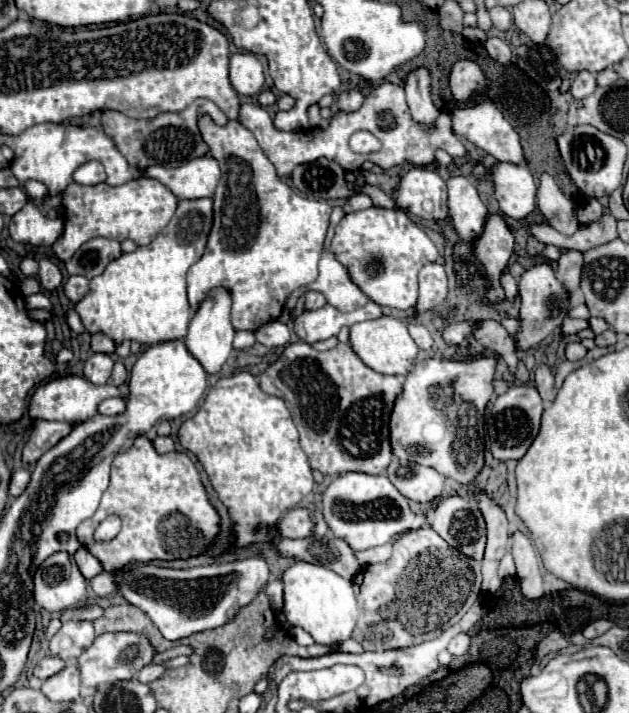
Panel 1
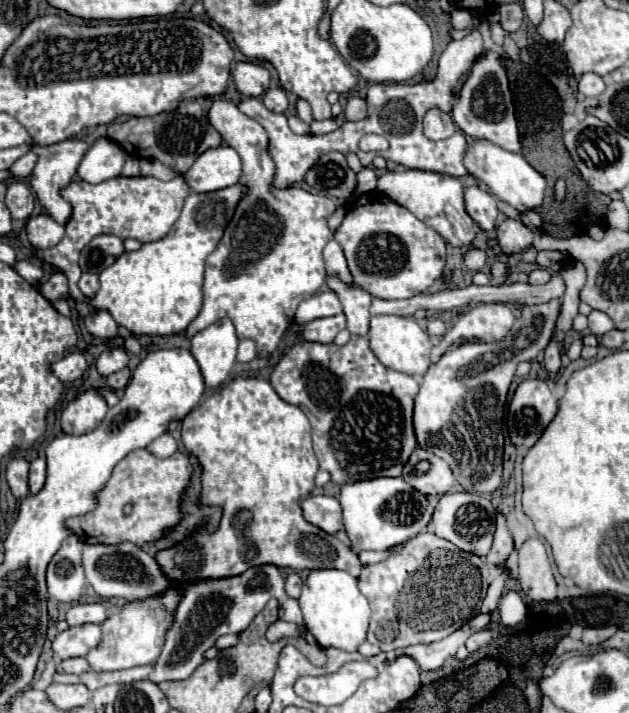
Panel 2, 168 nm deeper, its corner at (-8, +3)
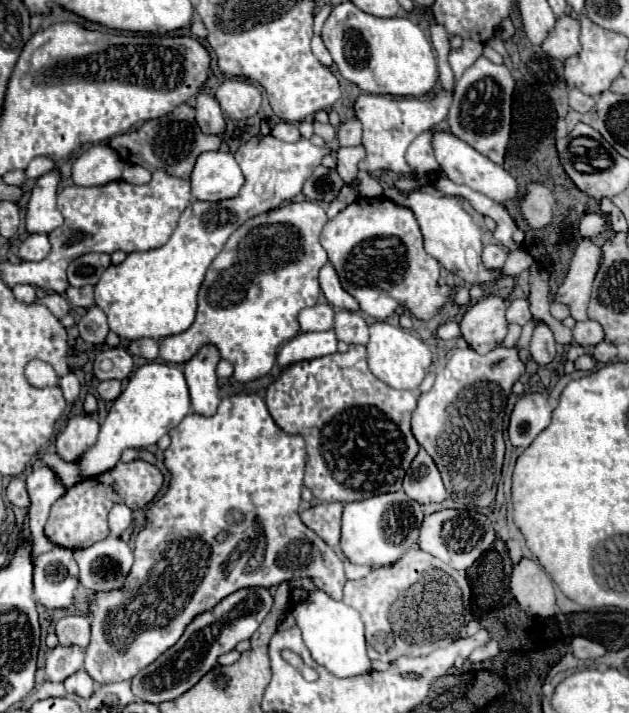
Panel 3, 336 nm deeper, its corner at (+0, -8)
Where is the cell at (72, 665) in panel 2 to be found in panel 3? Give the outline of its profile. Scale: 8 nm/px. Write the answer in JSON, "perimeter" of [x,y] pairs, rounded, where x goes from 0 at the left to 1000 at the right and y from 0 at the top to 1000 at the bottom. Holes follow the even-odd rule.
{"perimeter":[[[126,938],[116,947],[110,947],[110,952],[103,952],[100,961],[107,972],[119,972],[126,978],[141,978],[148,972],[148,952],[138,947],[135,938]]]}

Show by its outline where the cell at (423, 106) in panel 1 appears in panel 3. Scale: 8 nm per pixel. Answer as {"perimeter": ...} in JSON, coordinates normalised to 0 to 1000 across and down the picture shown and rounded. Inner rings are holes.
{"perimeter":[[[672,184],[647,209],[647,229],[663,240],[663,248],[638,248],[628,259],[638,268],[653,268],[653,265],[666,265],[672,259],[685,259],[679,251],[679,243],[685,240],[698,240],[698,229],[692,223],[688,215],[688,187],[685,184]]]}

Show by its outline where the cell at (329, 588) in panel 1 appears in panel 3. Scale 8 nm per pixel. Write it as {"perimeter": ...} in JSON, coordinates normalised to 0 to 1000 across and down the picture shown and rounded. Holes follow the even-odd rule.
{"perimeter":[[[501,826],[488,835],[488,840],[463,854],[472,879],[482,888],[482,899],[494,913],[498,924],[523,938],[533,950],[561,950],[590,941],[590,927],[580,910],[580,891],[577,891],[577,871],[571,857],[548,849],[545,843],[529,840],[517,829]]]}

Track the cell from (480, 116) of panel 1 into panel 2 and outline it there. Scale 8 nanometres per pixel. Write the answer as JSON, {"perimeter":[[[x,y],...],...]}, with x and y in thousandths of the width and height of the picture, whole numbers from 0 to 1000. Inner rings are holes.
{"perimeter":[[[752,17],[752,36],[768,48],[771,76],[752,90],[746,107],[739,109],[739,115],[730,126],[727,146],[717,157],[720,168],[749,194],[771,194],[809,213],[828,213],[825,182],[822,182],[822,168],[819,168],[819,149],[816,149],[812,126],[809,126],[806,98],[800,93],[800,84],[806,84],[806,76],[803,76],[800,65],[790,65],[781,56],[774,25],[758,22],[758,17]]]}

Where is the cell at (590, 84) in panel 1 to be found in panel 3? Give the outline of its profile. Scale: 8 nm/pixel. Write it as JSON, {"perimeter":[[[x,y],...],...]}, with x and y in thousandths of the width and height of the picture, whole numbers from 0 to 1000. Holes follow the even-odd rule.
{"perimeter":[[[921,125],[905,128],[905,150],[908,153],[914,153],[921,158],[933,158],[943,147],[946,147],[946,136],[936,136],[936,133],[924,130]]]}

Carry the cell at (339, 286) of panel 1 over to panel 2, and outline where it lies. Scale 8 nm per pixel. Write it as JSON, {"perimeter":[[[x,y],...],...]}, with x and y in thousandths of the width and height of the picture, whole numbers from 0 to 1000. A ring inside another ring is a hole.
{"perimeter":[[[523,387],[520,390],[523,404],[539,415],[542,426],[545,426],[545,440],[552,446],[552,463],[558,468],[574,468],[580,471],[587,466],[587,429],[593,415],[587,410],[580,410],[571,401],[552,401],[545,398],[539,390]]]}

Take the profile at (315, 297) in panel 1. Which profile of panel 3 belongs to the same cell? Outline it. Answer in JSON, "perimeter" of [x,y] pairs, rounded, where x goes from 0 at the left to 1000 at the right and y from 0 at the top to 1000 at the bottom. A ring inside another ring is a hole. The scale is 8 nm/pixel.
{"perimeter":[[[514,425],[482,433],[472,442],[472,450],[479,456],[479,464],[520,464],[529,459],[529,442],[533,433],[523,425]]]}

